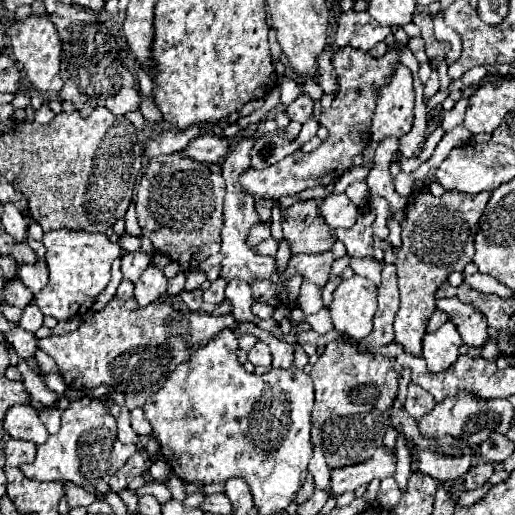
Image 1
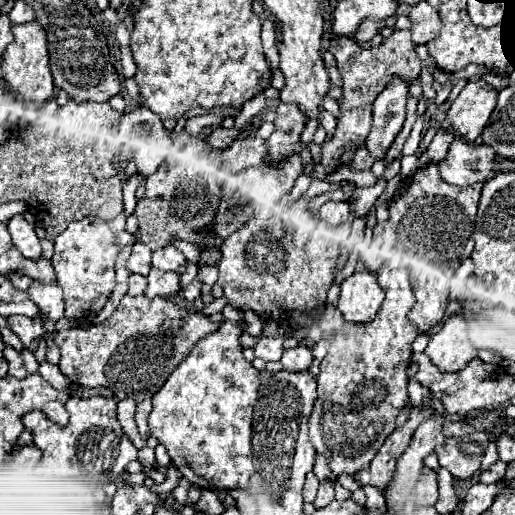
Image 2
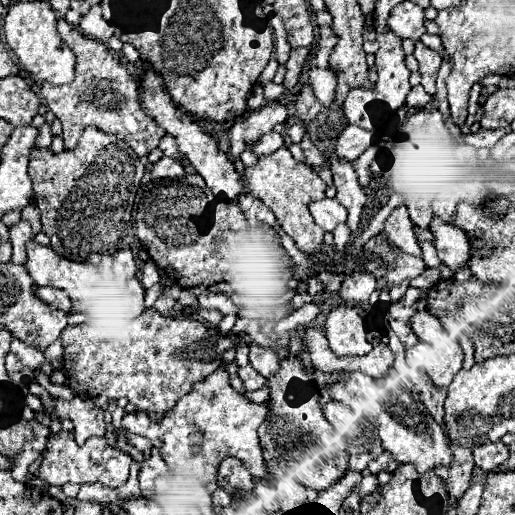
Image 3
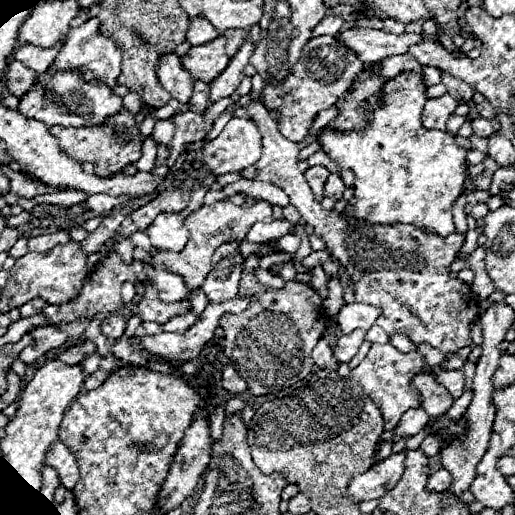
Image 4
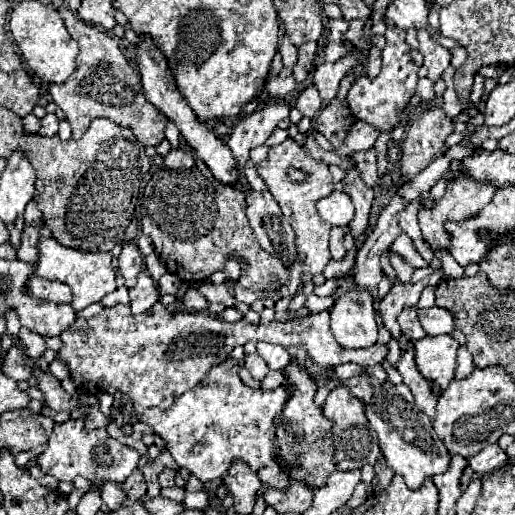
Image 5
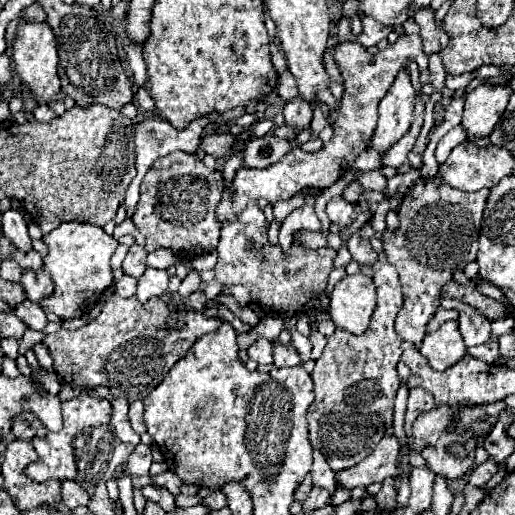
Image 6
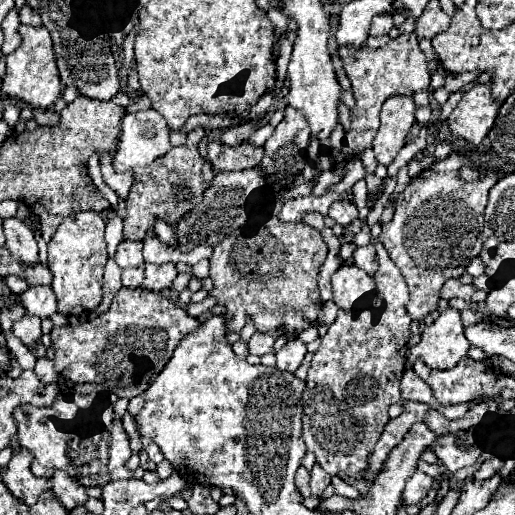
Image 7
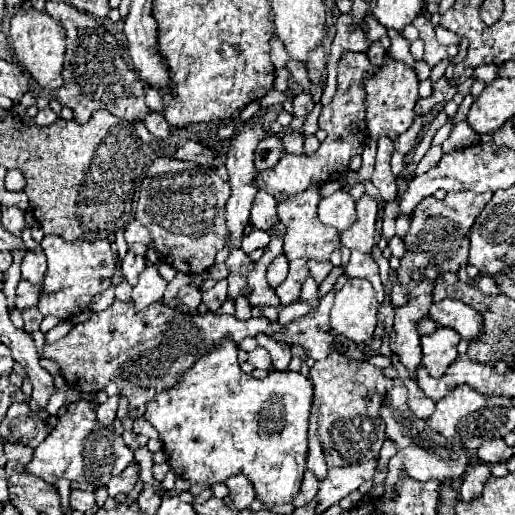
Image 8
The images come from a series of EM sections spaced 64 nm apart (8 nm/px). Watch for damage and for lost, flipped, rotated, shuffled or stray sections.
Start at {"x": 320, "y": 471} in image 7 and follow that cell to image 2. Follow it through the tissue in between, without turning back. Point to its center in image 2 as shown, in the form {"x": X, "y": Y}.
{"x": 327, "y": 489}

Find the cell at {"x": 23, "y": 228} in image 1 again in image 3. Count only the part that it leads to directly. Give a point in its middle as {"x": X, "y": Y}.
{"x": 12, "y": 192}

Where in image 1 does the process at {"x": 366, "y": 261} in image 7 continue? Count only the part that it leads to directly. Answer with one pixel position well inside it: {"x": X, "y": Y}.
{"x": 359, "y": 241}

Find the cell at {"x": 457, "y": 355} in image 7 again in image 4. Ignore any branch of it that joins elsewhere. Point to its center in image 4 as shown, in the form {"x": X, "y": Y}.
{"x": 205, "y": 62}

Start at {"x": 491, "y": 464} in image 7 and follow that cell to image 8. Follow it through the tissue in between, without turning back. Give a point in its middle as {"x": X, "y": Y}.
{"x": 473, "y": 484}

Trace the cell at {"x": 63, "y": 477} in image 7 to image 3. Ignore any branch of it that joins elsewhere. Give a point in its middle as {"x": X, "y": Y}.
{"x": 87, "y": 513}

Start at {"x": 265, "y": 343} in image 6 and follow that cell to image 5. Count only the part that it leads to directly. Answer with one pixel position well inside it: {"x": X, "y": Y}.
{"x": 255, "y": 366}

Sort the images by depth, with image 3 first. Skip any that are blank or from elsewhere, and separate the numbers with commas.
3, 5, 4, 8, 1, 6, 2, 7

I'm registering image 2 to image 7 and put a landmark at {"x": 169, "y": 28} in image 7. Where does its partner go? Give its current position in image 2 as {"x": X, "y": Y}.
{"x": 162, "y": 26}

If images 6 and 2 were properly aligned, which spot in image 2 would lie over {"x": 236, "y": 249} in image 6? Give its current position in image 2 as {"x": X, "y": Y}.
{"x": 243, "y": 251}

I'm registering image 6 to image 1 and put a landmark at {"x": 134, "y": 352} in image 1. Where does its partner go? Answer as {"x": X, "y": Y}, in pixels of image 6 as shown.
{"x": 134, "y": 352}

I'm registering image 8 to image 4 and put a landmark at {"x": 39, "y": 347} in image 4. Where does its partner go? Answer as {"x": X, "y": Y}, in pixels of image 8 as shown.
{"x": 340, "y": 36}

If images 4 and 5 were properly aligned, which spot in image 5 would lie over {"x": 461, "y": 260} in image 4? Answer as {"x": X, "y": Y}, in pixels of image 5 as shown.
{"x": 118, "y": 405}

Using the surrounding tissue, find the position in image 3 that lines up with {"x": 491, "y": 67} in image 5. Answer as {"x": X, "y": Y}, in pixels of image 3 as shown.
{"x": 485, "y": 72}

